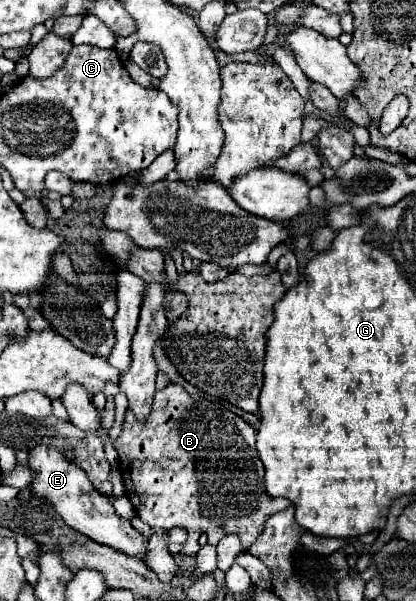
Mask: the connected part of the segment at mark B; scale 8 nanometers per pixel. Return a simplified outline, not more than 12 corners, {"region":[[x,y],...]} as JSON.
{"region":[[180,384],[114,442],[126,496],[182,550],[242,536],[290,504],[264,490],[256,430]]}

